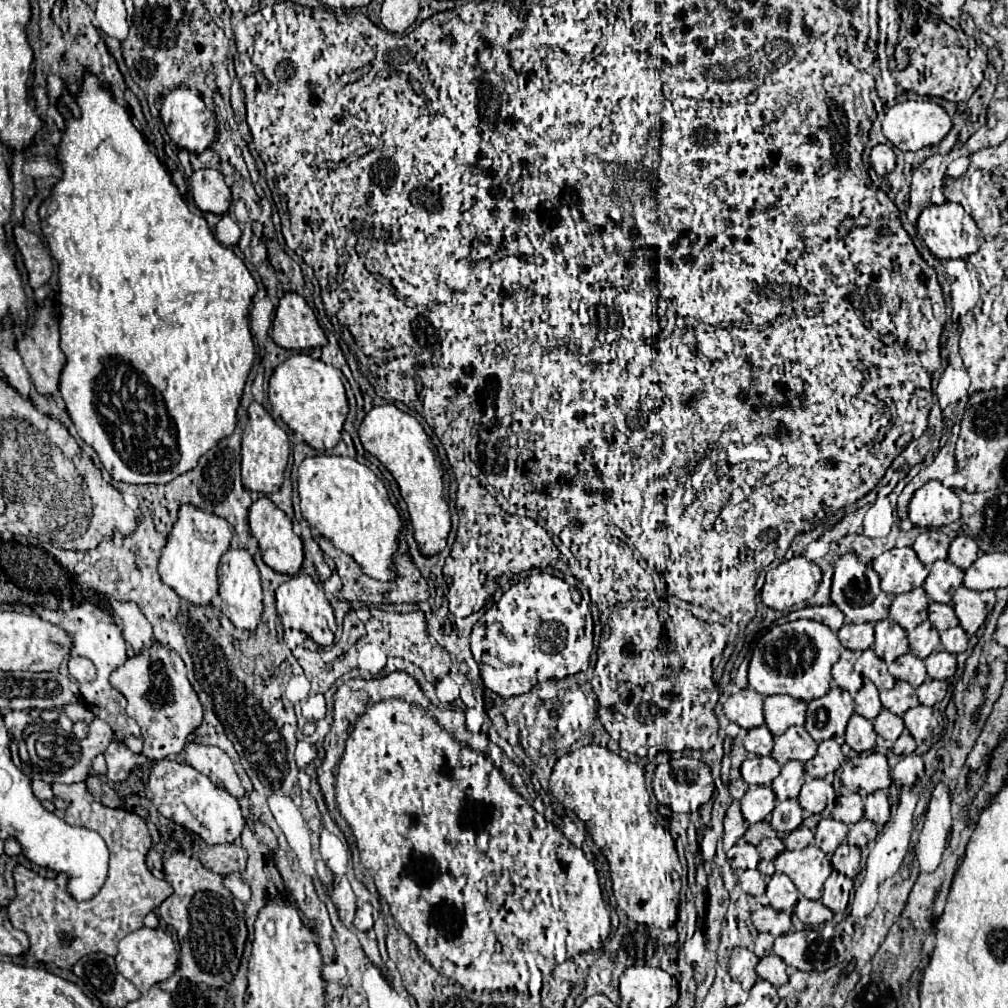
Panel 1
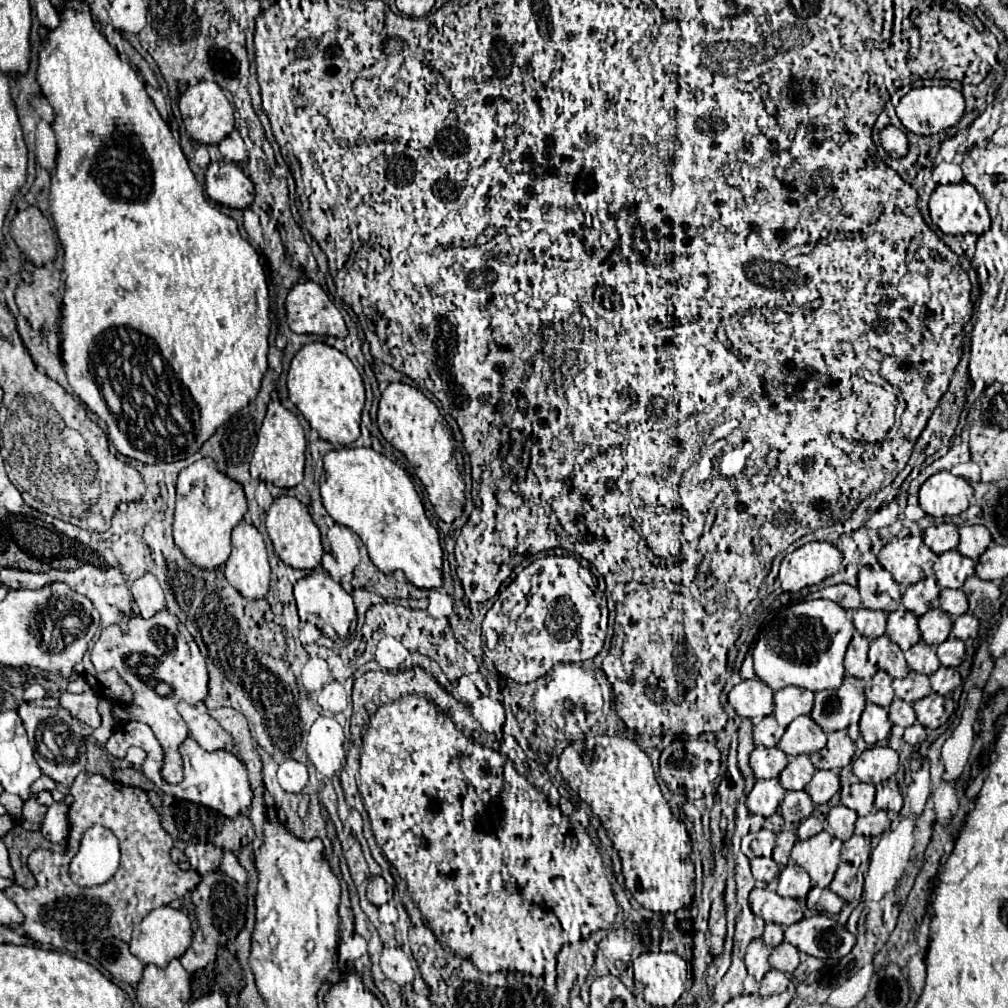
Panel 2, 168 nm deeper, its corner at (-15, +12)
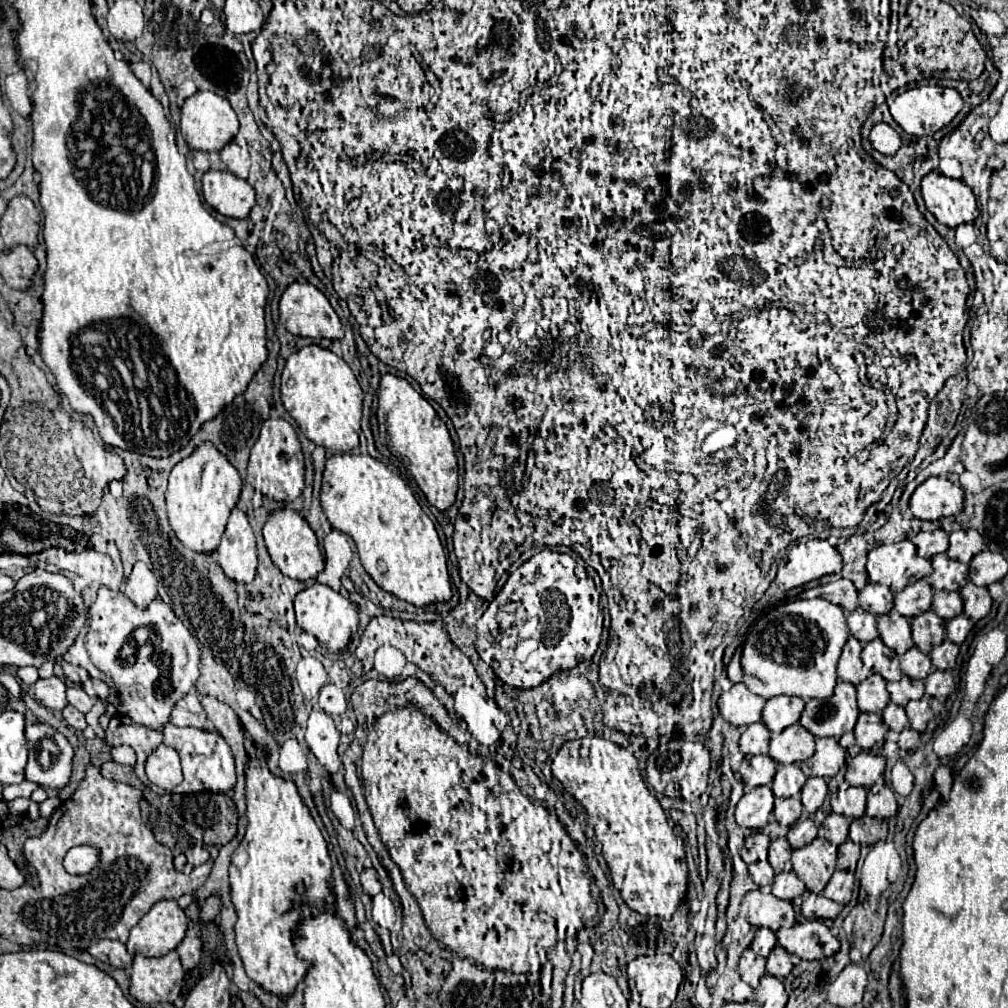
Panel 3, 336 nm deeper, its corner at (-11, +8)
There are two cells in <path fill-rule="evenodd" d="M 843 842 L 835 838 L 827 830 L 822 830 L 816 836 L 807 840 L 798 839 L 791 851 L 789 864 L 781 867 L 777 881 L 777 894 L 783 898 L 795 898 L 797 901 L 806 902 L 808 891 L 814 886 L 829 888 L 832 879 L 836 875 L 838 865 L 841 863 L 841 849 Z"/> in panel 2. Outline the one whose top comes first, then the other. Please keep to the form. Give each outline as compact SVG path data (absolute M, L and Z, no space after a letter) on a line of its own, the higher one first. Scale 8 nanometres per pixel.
M827 830L807 840L798 839L791 851L791 860L804 868L811 878L811 884L829 888L841 863L843 842Z
M792 860L789 864L781 867L777 881L777 894L783 898L795 898L797 901L806 902L808 891L812 889L811 878L808 872L793 863Z

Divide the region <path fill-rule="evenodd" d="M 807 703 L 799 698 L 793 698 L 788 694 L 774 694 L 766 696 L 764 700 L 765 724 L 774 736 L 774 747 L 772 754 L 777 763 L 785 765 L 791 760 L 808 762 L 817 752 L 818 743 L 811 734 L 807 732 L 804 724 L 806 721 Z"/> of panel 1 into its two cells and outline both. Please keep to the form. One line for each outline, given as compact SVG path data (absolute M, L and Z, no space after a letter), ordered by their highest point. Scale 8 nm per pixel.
M788 694L766 696L764 700L765 724L774 737L785 733L790 726L804 725L807 703Z
M804 725L790 726L785 733L774 737L772 754L777 763L785 765L791 760L808 762L817 752L818 743Z

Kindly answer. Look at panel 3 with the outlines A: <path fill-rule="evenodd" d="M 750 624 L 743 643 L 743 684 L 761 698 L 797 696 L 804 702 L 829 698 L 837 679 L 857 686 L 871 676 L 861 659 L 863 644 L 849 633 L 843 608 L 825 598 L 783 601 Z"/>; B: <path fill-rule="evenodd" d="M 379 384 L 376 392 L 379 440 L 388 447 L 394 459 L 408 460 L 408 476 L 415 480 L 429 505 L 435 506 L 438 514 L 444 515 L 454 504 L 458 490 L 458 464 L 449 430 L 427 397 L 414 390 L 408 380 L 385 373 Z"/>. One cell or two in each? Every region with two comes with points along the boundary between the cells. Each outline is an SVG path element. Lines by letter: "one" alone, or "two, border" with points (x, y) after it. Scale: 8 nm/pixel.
A: two, border (849, 633), (841, 648), (836, 664), (836, 675), (839, 678)
B: one

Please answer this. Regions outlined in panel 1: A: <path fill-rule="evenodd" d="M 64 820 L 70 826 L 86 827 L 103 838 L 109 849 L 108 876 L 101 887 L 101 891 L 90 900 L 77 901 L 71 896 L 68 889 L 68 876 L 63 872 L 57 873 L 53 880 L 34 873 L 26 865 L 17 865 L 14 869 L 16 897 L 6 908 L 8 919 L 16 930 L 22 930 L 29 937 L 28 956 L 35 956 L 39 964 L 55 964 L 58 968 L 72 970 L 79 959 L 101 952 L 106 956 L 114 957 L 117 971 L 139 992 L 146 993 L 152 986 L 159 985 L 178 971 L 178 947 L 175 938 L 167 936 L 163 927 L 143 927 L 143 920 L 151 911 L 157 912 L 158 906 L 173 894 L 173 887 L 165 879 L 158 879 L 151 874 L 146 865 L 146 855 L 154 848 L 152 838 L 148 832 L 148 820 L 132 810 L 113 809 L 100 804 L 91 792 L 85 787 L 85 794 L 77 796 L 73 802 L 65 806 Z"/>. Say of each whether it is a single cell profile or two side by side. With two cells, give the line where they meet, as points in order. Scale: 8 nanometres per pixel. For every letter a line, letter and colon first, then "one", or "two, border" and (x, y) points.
A: two, border (142, 927), (127, 933), (118, 942), (116, 957)

